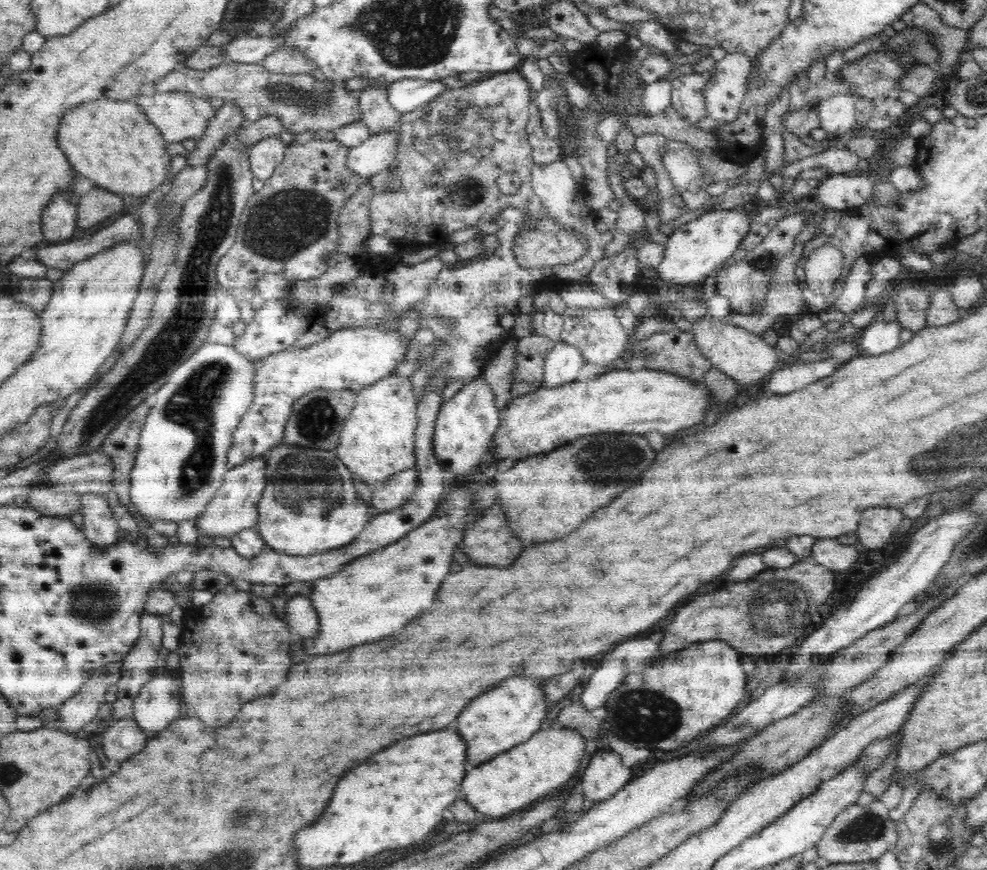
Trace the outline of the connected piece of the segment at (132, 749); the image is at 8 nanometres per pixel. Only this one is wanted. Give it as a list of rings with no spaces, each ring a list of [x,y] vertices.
[[[133,718],[114,720],[103,734],[102,748],[110,760],[122,762],[138,754],[146,744],[146,734]]]

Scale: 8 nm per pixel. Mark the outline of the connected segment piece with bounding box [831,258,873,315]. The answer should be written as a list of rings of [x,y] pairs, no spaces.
[[[865,258],[858,261],[851,268],[847,281],[842,286],[842,294],[835,301],[832,310],[840,310],[848,315],[862,308],[866,301],[868,283],[873,280],[871,266]]]

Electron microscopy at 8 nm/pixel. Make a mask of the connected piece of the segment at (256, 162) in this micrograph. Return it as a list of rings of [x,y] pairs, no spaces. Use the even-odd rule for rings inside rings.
[[[278,134],[255,142],[248,154],[252,174],[263,181],[270,178],[278,163],[284,158],[286,147],[287,144],[282,142]]]

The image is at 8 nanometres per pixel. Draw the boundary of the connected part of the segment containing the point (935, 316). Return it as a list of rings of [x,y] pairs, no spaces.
[[[942,287],[932,295],[932,302],[926,309],[926,322],[930,327],[946,326],[950,322],[960,320],[964,312],[964,309],[956,306],[952,301],[949,287]]]

